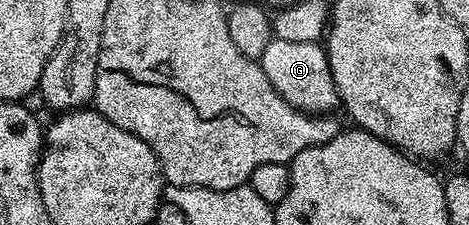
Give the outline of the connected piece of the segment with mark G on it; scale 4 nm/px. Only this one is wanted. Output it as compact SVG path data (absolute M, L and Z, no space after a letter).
M275 37L265 47L261 64L269 83L289 102L294 109L312 115L327 115L334 105L340 104L339 92L333 83L333 71L329 67L326 48L320 42L288 43L285 39Z

